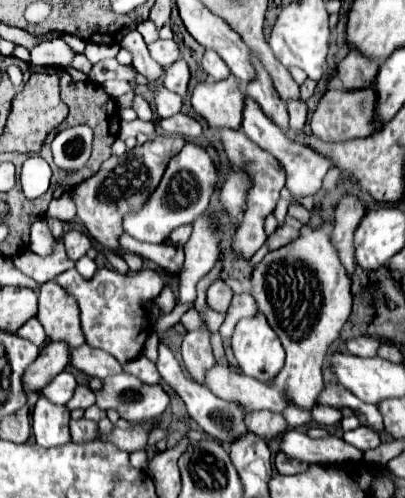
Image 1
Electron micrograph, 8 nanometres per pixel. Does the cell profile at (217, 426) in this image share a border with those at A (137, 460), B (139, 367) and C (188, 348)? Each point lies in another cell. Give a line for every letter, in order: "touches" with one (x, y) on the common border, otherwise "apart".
A: apart
B: touches (158, 372)
C: touches (189, 376)

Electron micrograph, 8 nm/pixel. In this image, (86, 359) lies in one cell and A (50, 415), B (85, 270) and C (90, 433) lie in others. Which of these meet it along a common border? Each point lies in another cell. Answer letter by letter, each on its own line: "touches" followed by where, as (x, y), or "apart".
A: apart
B: apart
C: apart

